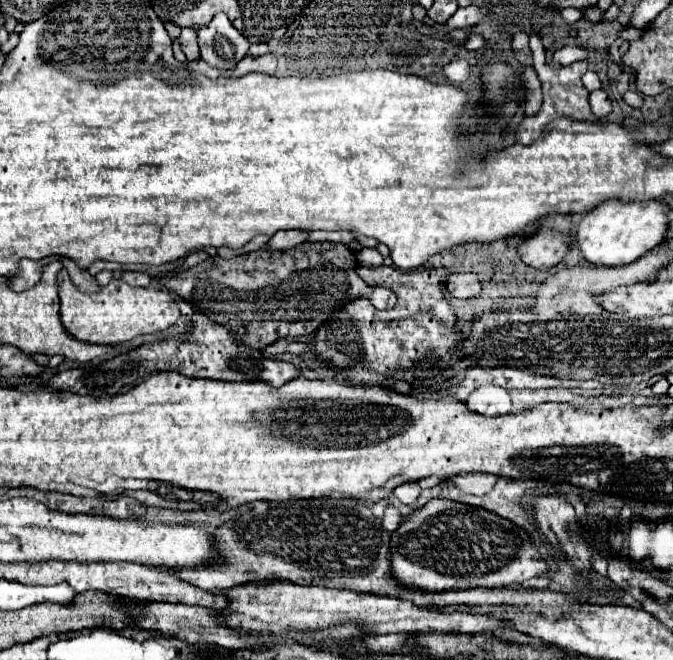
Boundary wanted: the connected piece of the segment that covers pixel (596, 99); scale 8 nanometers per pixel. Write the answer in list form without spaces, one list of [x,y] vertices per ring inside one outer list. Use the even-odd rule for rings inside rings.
[[[602,89],[592,91],[590,93],[590,107],[592,107],[592,113],[596,117],[606,117],[612,111],[612,105],[610,105],[610,99],[608,99],[606,91],[602,91]]]

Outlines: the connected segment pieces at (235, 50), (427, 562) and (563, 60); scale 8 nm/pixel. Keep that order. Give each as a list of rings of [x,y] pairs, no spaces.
[[[226,13],[214,15],[214,19],[198,29],[200,57],[218,69],[234,69],[234,65],[248,53],[250,43],[230,23]]]
[[[430,499],[424,507],[414,509],[410,515],[404,517],[390,539],[390,567],[394,581],[400,581],[398,585],[422,589],[426,593],[474,587],[512,587],[514,583],[522,585],[524,581],[544,575],[548,571],[546,559],[540,557],[536,543],[522,527],[482,507],[472,507],[450,499]]]
[[[566,45],[554,53],[554,61],[558,61],[560,65],[572,65],[574,61],[584,61],[586,57],[588,51],[584,47],[572,47],[572,45]]]

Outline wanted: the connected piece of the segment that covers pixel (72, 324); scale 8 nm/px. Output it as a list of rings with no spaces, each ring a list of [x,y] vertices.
[[[62,269],[58,273],[58,285],[60,285],[62,323],[76,339],[82,339],[82,341],[118,345],[118,343],[130,341],[138,335],[166,331],[180,317],[180,309],[178,309],[174,295],[164,289],[130,287],[122,279],[112,279],[100,291],[84,293],[70,281],[66,269]]]

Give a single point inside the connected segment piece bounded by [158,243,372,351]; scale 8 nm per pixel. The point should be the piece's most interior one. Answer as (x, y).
(293, 292)

